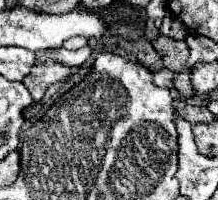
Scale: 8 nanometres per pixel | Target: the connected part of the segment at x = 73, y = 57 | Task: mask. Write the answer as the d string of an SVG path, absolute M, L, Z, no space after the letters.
M60 47L60 49L50 49L50 55L52 55L52 59L56 59L56 61L64 63L66 67L74 69L90 57L90 51L92 51L90 47L84 47L84 49L78 49L78 51L68 51L68 49Z

